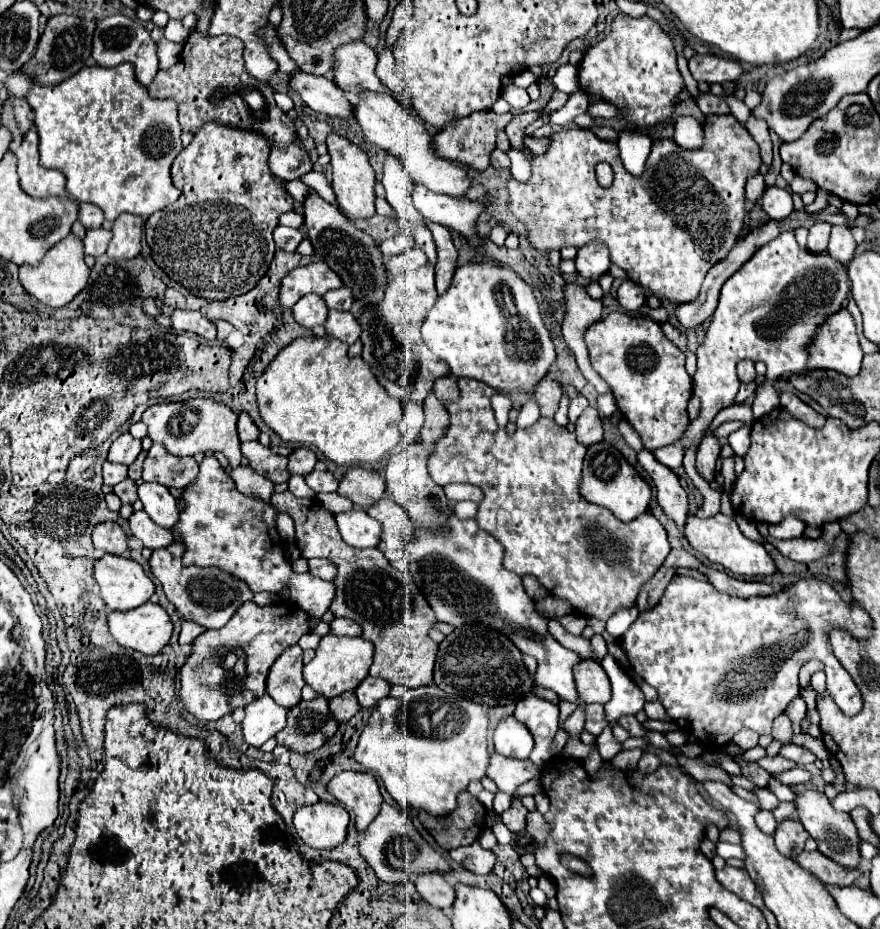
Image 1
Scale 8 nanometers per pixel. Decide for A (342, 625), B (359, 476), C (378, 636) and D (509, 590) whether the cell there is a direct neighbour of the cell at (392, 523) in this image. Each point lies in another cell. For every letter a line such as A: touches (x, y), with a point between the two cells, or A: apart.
A: apart
B: touches (374, 503)
C: touches (383, 554)
D: touches (409, 542)

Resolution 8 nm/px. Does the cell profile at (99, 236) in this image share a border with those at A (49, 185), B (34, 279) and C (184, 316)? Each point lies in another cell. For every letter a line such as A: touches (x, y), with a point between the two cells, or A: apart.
A: apart
B: touches (83, 246)
C: apart

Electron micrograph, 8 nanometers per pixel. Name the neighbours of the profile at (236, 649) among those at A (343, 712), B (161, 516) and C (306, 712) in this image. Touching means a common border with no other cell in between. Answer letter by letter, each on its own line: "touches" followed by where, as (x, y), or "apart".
A: apart
B: apart
C: apart

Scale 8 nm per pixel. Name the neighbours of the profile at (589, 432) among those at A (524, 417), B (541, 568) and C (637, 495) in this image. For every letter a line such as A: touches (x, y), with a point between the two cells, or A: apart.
A: apart
B: touches (579, 442)
C: touches (595, 443)

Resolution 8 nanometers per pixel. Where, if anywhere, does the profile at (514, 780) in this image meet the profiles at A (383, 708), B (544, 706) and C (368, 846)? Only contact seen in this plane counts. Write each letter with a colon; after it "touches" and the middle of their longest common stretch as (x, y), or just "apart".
A: touches (487, 766)
B: touches (534, 763)
C: apart

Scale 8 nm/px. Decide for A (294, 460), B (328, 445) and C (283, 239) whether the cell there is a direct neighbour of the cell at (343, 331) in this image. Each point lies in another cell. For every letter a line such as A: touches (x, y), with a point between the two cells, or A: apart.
A: apart
B: touches (337, 339)
C: apart

